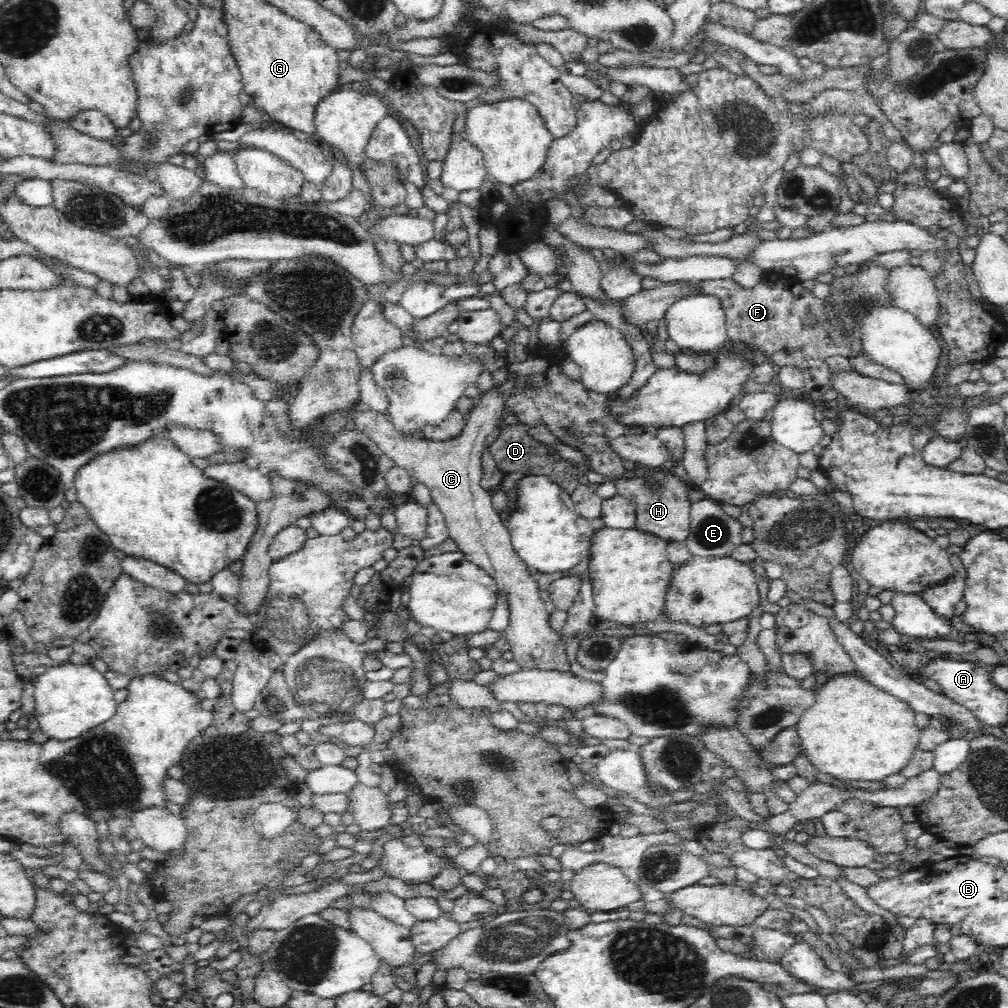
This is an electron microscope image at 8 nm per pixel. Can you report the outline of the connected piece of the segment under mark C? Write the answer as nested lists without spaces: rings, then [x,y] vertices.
[[[495,384],[480,396],[478,401],[475,401],[474,408],[467,416],[466,426],[464,426],[462,434],[454,438],[454,440],[444,442],[402,436],[389,424],[384,414],[372,410],[354,414],[352,422],[354,429],[366,433],[372,441],[376,441],[378,447],[399,467],[405,468],[413,476],[414,480],[422,482],[430,490],[432,503],[436,504],[441,510],[441,514],[444,515],[449,530],[449,538],[452,538],[458,544],[458,551],[462,553],[462,556],[468,562],[474,563],[495,580],[498,594],[506,598],[508,610],[510,610],[510,623],[504,632],[504,636],[511,645],[514,661],[522,669],[569,672],[572,662],[570,662],[570,658],[566,653],[562,635],[551,626],[551,613],[546,608],[546,602],[540,596],[540,584],[534,577],[534,571],[515,552],[512,546],[512,537],[510,537],[510,529],[506,527],[504,520],[500,518],[500,512],[492,507],[491,494],[488,494],[488,491],[480,485],[483,477],[482,450],[484,450],[484,444],[486,444],[486,438],[496,430],[496,421],[506,412],[505,398],[502,386]]]

